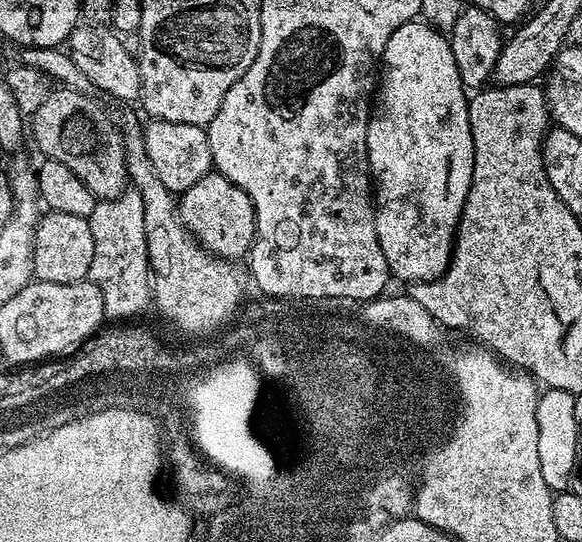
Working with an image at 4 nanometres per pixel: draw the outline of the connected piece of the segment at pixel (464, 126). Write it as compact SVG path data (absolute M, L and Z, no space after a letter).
M414 19L403 23L387 39L387 47L381 56L383 68L379 73L379 88L375 93L375 104L369 115L367 127L367 155L369 156L369 172L375 178L375 235L379 247L383 247L383 259L387 259L387 267L394 278L404 283L415 281L434 281L444 275L453 254L453 244L456 241L458 223L461 221L462 209L466 203L467 191L470 190L471 175L474 173L474 140L471 139L468 94L462 80L459 79L459 69L455 66L455 55L450 43L442 30L425 24L424 20Z

